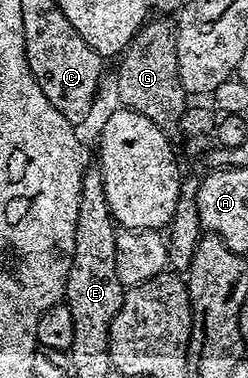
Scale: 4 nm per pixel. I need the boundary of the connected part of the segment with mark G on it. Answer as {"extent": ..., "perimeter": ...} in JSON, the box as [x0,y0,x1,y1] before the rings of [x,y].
{"extent":[117,19,187,130],"perimeter":[[[150,19],[133,39],[121,62],[117,68],[120,103],[132,112],[143,114],[143,118],[151,118],[155,126],[166,130],[176,129],[187,107],[187,93],[179,78],[177,34],[174,25],[170,21],[168,24],[165,20]]]}

